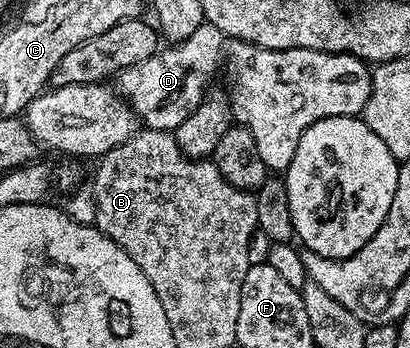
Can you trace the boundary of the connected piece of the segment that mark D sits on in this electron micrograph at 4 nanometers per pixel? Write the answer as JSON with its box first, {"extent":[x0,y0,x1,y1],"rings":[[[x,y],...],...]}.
{"extent":[119,22,372,174],"rings":[[[205,22],[181,44],[172,44],[165,52],[164,49],[158,50],[153,56],[146,58],[146,62],[138,62],[138,66],[130,66],[119,73],[119,95],[124,97],[137,121],[145,129],[157,134],[175,133],[176,128],[182,126],[188,115],[206,99],[204,87],[207,86],[208,79],[215,74],[216,67],[220,64],[220,56],[227,52],[228,72],[232,75],[232,119],[239,127],[250,130],[254,143],[258,145],[258,155],[262,162],[266,162],[268,169],[276,174],[287,173],[302,134],[306,134],[306,130],[314,126],[314,122],[335,116],[359,117],[366,106],[366,98],[370,98],[372,93],[372,73],[369,65],[357,56],[349,56],[346,52],[319,52],[305,48],[258,48],[254,44],[245,44],[243,40],[232,40],[229,43],[224,32],[218,30],[218,26]]]}

